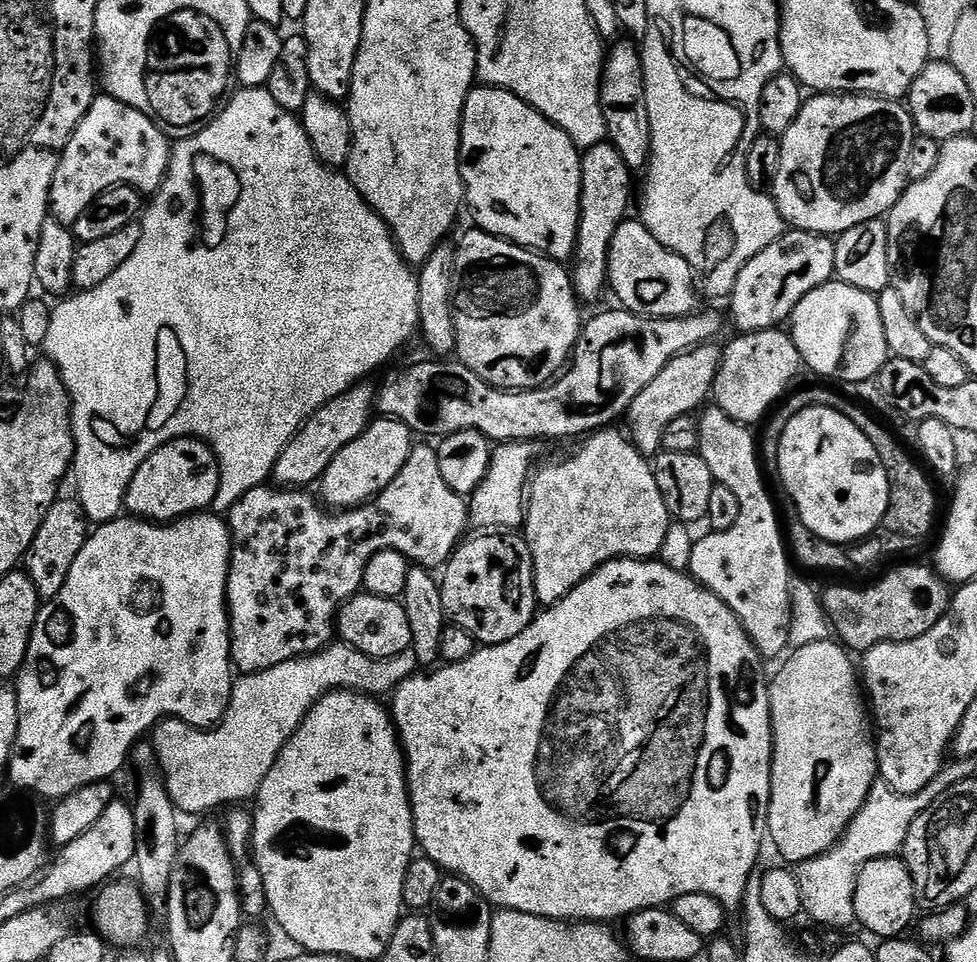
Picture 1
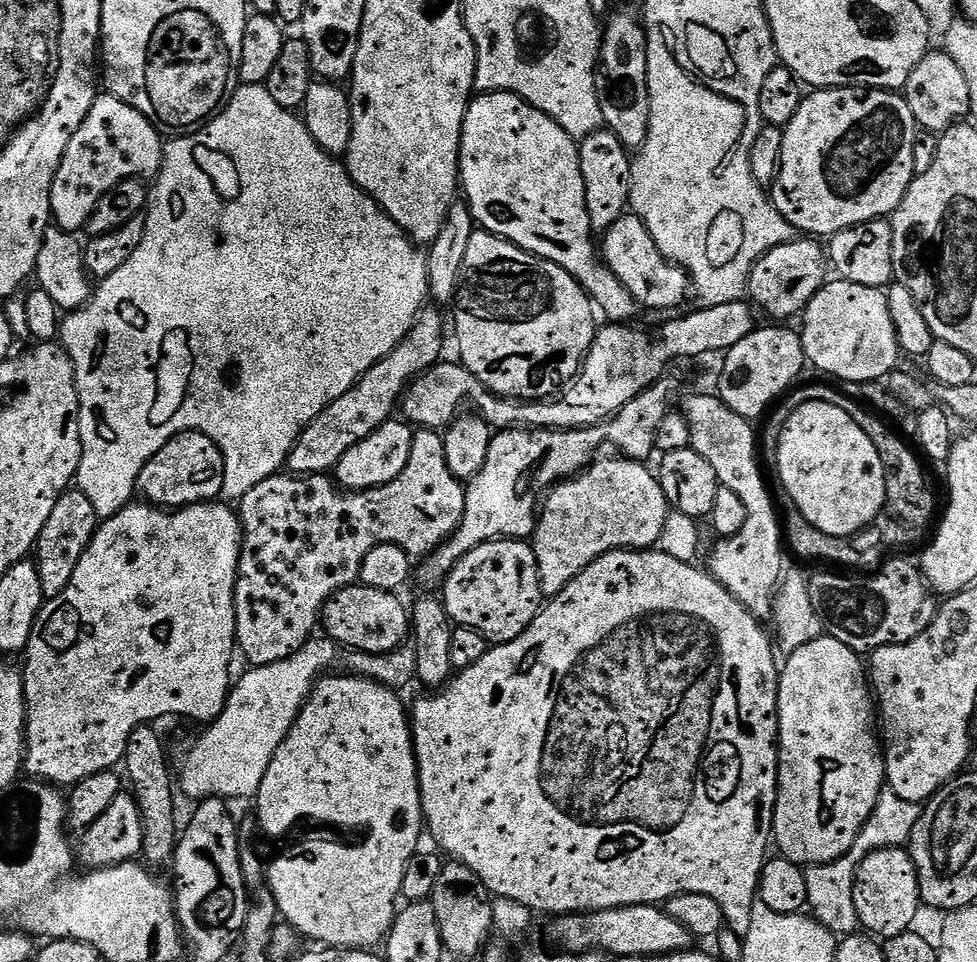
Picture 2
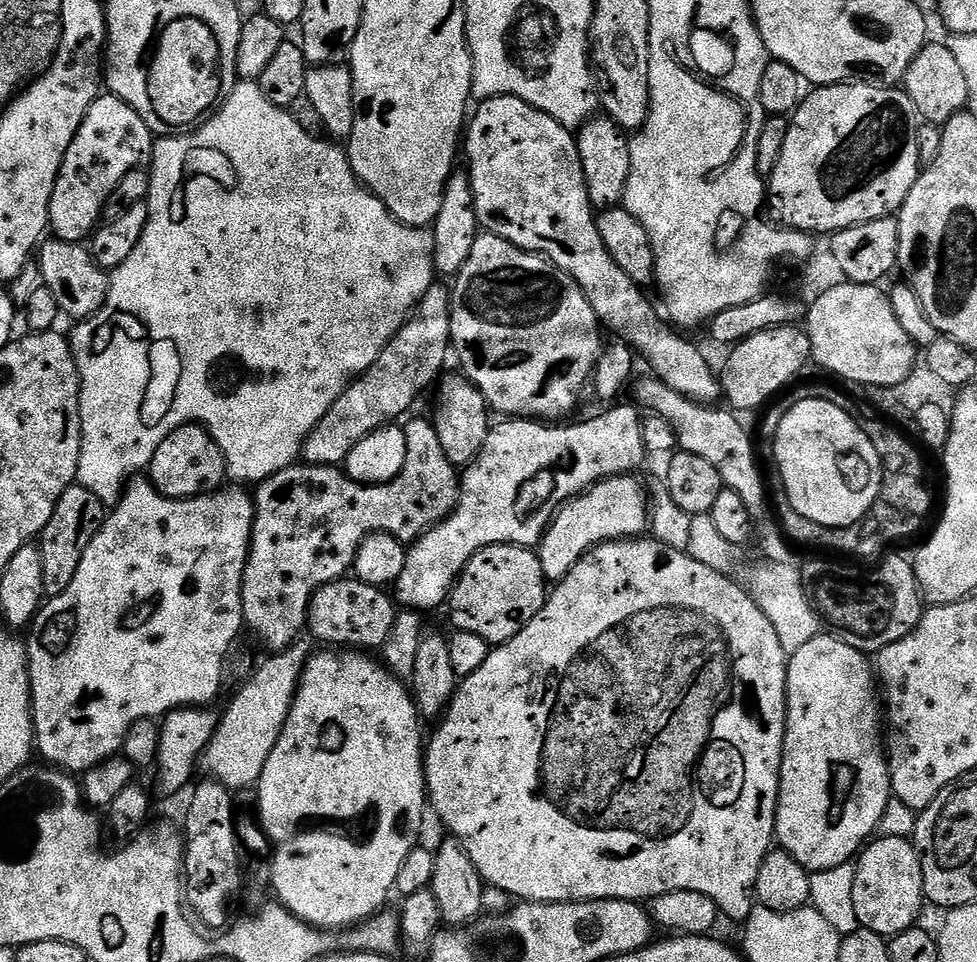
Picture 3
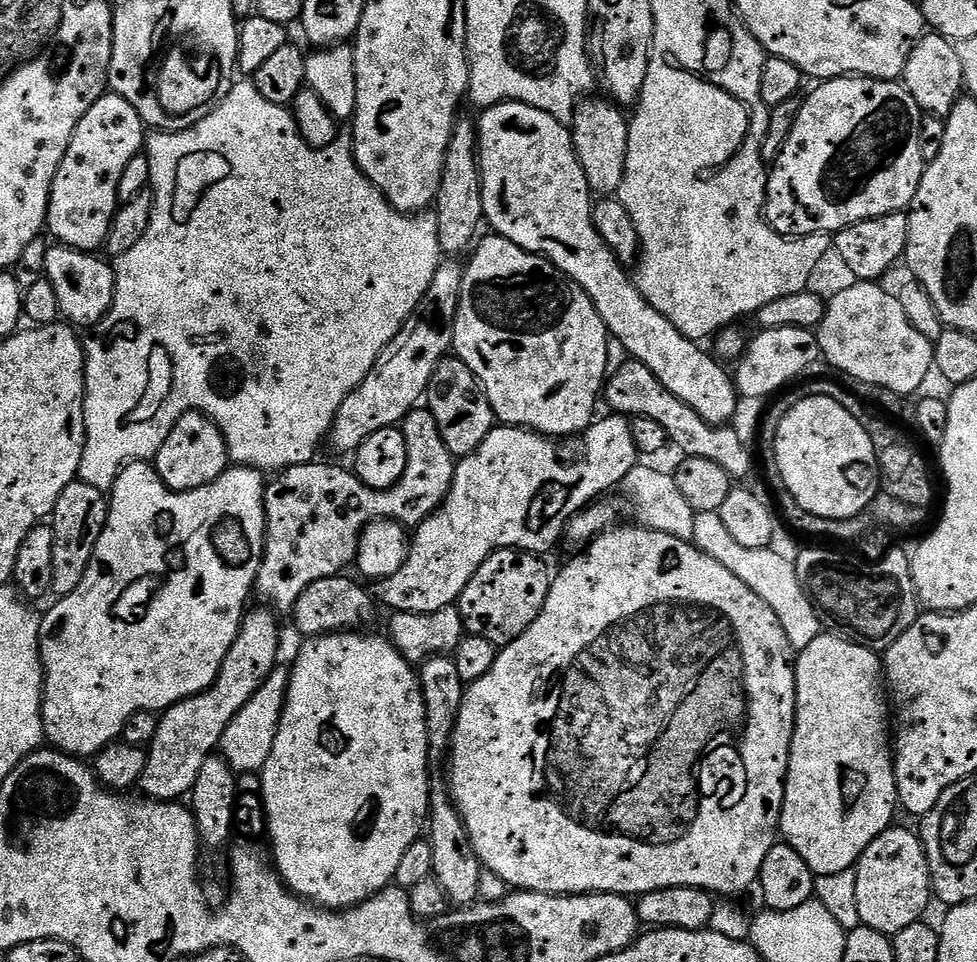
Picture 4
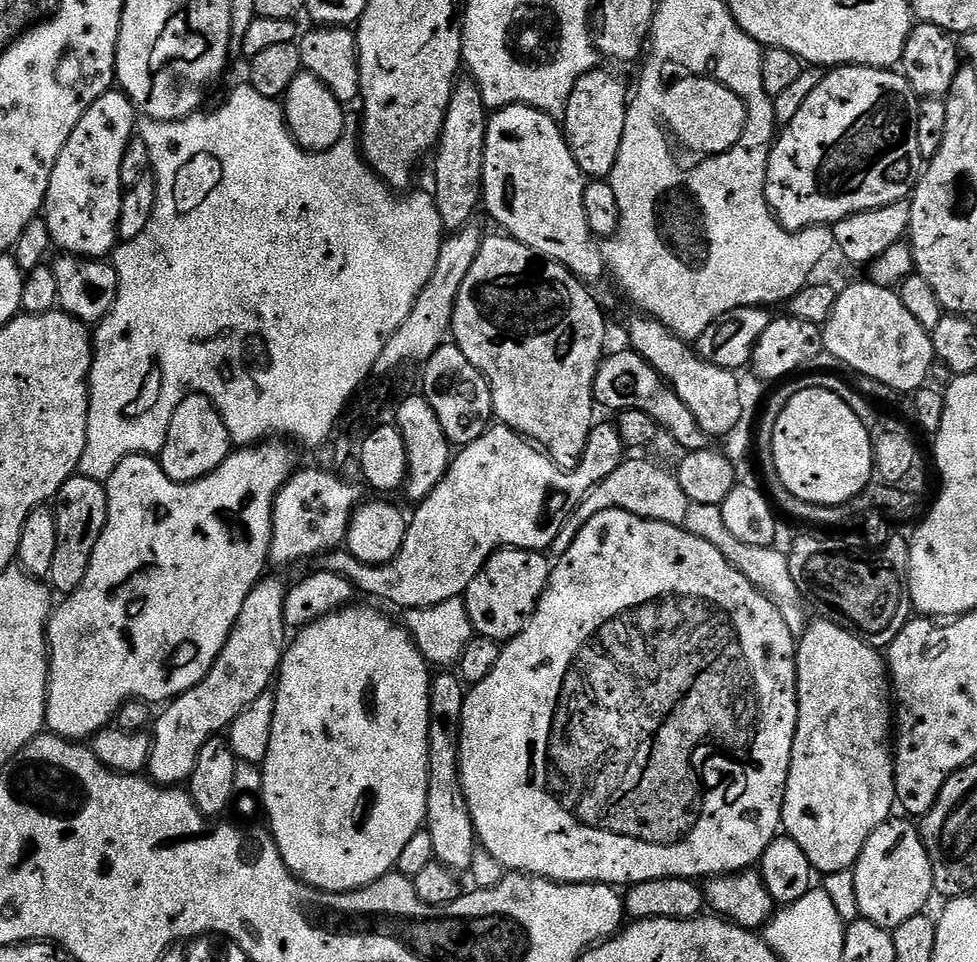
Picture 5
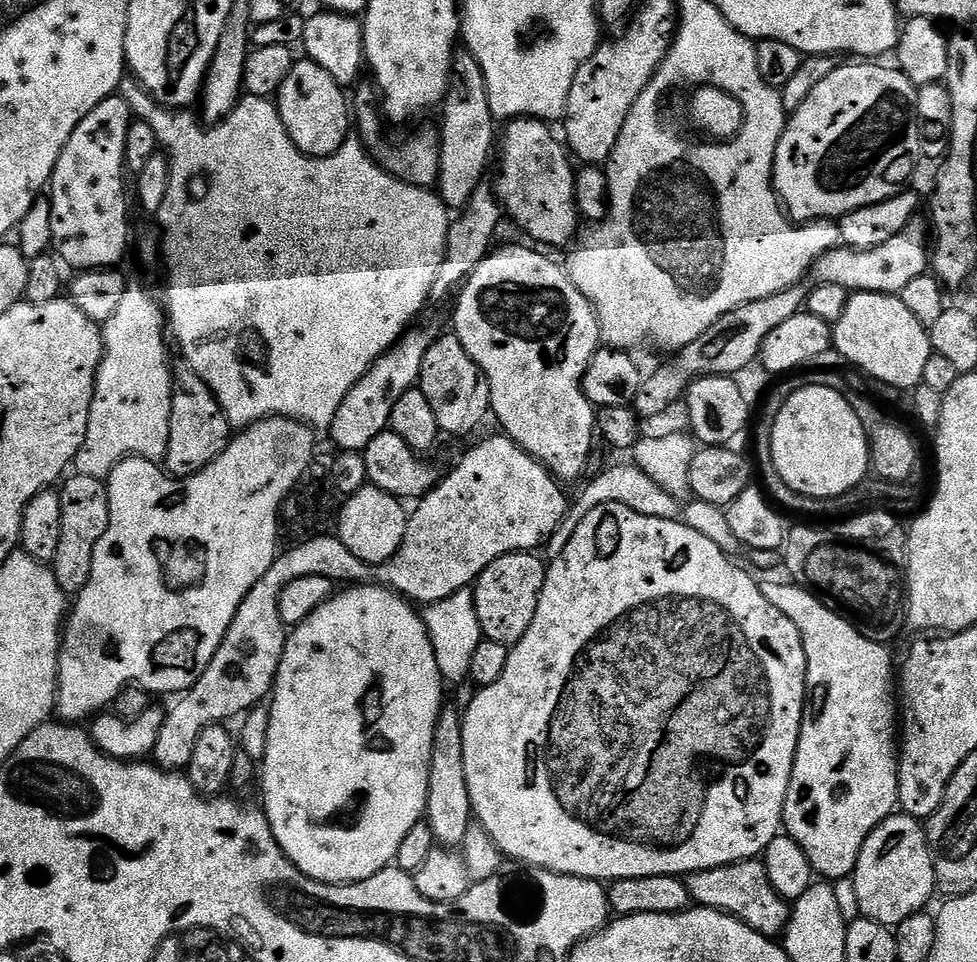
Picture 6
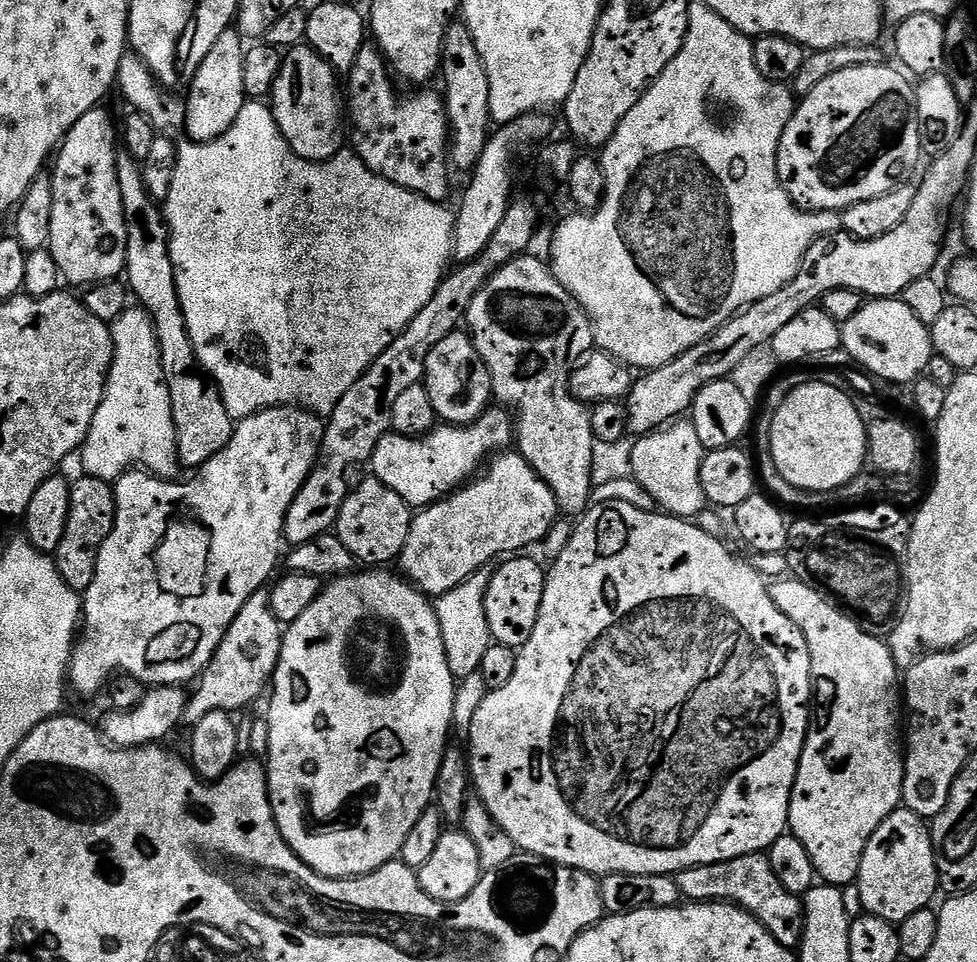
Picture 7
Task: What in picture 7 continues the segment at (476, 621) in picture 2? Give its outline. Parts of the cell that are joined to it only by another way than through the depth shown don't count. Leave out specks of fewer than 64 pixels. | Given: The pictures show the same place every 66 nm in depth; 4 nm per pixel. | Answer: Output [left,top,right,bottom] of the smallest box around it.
[484,554,546,650]

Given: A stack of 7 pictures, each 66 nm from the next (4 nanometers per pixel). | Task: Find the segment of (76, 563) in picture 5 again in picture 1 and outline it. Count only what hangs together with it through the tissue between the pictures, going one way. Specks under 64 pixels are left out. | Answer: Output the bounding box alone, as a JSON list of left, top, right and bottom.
[22,498,90,602]

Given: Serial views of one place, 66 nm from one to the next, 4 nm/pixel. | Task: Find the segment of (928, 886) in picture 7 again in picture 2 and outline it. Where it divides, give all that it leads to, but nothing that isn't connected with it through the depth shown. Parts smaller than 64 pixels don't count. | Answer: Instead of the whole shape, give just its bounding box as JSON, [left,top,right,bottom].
[854,847,922,940]

